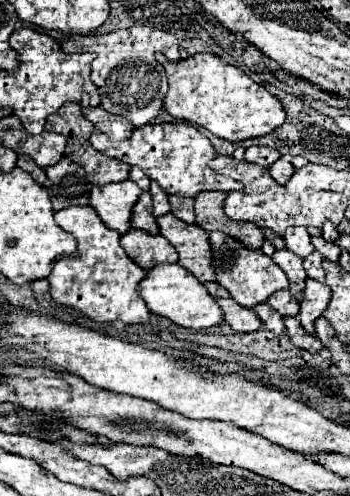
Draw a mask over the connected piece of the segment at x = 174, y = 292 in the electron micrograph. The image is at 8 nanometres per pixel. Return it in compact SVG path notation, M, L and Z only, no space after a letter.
M156 265L146 277L140 281L140 293L152 313L158 313L176 325L190 327L190 329L206 329L212 325L220 325L224 321L222 309L216 305L214 297L206 291L206 287L196 281L184 267L180 265Z

